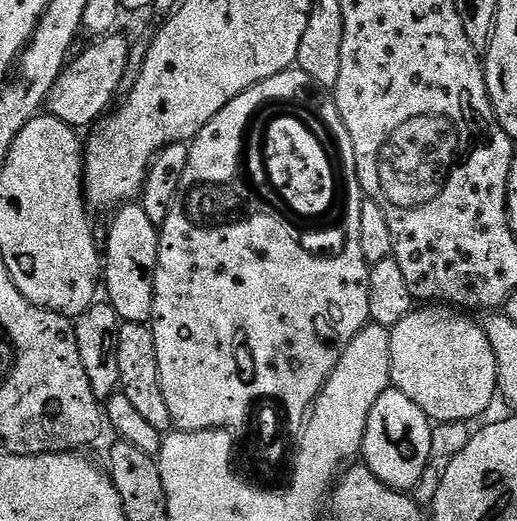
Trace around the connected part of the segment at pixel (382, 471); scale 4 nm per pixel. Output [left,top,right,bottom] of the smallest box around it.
[361,388,432,491]

